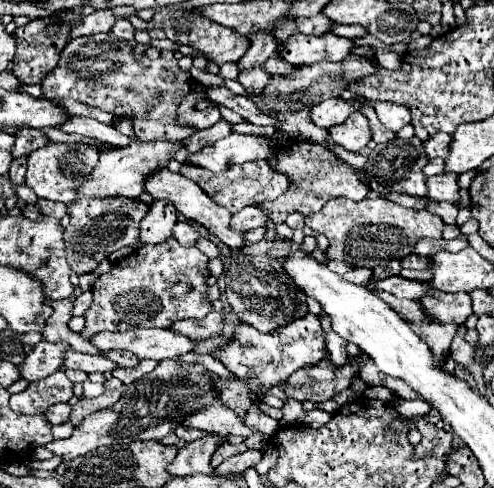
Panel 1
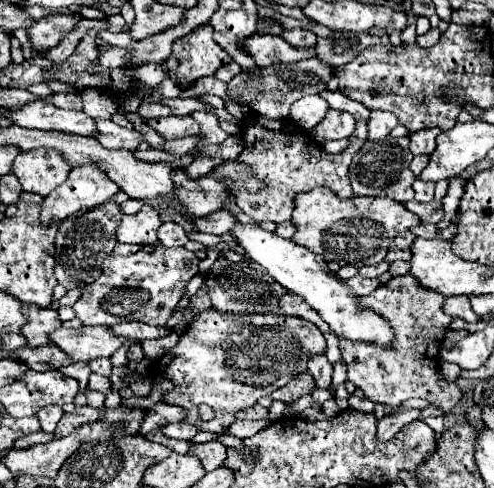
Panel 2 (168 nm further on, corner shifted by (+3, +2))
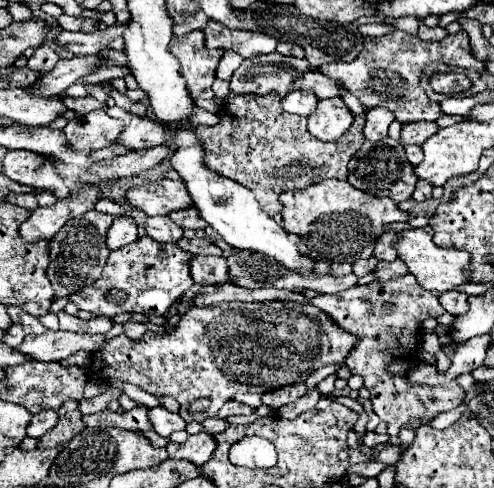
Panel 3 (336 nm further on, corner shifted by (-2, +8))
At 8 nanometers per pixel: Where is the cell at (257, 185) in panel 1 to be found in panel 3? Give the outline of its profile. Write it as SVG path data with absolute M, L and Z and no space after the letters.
M156 180L134 186L126 192L128 204L140 208L148 216L168 216L170 212L188 210L194 206L182 180Z

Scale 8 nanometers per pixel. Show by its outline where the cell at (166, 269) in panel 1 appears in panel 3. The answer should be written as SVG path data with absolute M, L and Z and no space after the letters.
M150 236L138 238L124 248L112 250L104 266L102 276L72 294L70 300L94 316L118 316L124 312L142 312L154 316L166 316L168 308L188 290L194 280L190 276L190 260L194 254L182 250L178 244L162 244Z

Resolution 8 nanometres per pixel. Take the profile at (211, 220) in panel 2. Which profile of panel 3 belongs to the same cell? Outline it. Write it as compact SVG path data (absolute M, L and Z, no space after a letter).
M188 208L188 210L182 210L182 212L172 212L170 218L172 218L176 224L180 224L182 228L194 228L194 230L202 228L202 230L204 230L204 228L208 226L208 222L198 216L198 210L196 210L196 208Z

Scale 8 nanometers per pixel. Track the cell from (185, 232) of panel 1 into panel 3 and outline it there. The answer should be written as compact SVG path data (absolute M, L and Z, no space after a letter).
M156 216L156 218L148 218L146 232L150 238L158 242L178 242L184 230L176 222L172 222L170 216L162 216L162 218Z

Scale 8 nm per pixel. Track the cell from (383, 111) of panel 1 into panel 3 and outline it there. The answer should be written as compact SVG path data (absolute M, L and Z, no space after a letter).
M372 108L366 112L366 126L364 136L366 140L382 140L388 134L388 126L394 122L392 112L388 108Z

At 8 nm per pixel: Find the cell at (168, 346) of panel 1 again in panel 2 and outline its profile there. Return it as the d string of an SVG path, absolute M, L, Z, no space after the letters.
M83 326L83 328L59 328L51 334L51 344L59 346L73 362L91 362L101 356L111 356L121 348L123 338L111 334L107 326Z

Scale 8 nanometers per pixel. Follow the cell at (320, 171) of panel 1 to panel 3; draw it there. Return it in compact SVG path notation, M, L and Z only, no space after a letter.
M272 94L240 96L236 100L230 100L228 104L222 104L222 110L218 114L220 114L220 122L216 126L198 126L196 128L196 136L200 138L200 144L204 148L206 166L230 180L236 180L238 184L246 186L248 190L252 190L260 208L264 212L268 212L270 216L282 212L282 202L280 202L282 192L308 188L320 180L330 180L330 178L346 180L346 172L348 172L346 166L366 140L364 138L364 122L366 122L364 116L356 116L354 122L358 122L358 126L352 126L340 140L336 140L336 142L316 140L306 128L306 118L284 112L278 96L272 96Z

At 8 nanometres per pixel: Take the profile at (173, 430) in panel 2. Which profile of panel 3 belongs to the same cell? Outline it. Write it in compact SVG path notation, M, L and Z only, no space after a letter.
M162 406L152 408L148 416L150 416L152 424L154 424L156 434L160 434L160 436L170 436L176 430L186 430L186 422L182 420L182 416L174 414L174 412L168 412Z

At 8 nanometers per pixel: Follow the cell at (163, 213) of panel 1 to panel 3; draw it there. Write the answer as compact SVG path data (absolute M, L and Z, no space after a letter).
M118 216L114 218L110 230L108 230L108 246L110 250L116 250L116 248L122 248L130 242L136 242L138 240L138 232L136 232L136 222L134 218L130 216Z

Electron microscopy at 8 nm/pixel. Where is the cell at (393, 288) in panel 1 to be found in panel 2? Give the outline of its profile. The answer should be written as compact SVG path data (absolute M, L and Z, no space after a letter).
M353 276L347 280L347 284L351 286L351 290L355 290L355 294L363 296L363 294L371 294L377 286L381 286L379 280L369 280L369 278L363 278L363 276Z

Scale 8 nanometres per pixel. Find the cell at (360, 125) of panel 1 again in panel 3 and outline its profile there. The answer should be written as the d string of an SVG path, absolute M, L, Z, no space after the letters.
M340 98L320 100L318 110L308 116L308 130L318 140L336 140L340 138L354 122L354 114L346 108Z

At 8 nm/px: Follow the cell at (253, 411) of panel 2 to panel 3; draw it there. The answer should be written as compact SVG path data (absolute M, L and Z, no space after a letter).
M230 400L222 406L222 410L218 412L218 418L228 418L228 416L240 416L240 414L252 414L256 408L254 406L248 406L248 404L242 404L242 402L236 402L236 400Z

